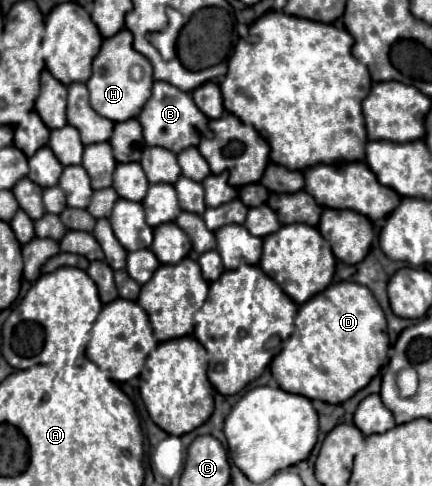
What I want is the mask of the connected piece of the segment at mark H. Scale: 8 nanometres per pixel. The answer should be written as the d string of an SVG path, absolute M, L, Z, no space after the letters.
M122 29L112 39L104 39L100 53L92 61L92 77L86 85L90 91L92 109L102 117L120 123L140 115L144 103L152 95L152 83L154 79L150 61L132 47L132 33Z

